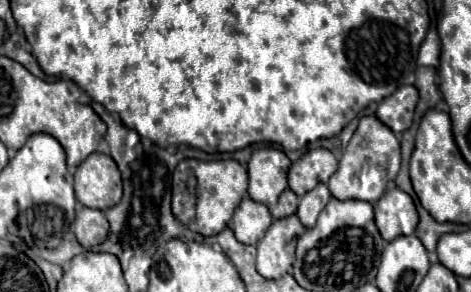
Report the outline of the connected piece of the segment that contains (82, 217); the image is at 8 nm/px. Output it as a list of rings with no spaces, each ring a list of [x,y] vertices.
[[[81,208],[75,218],[75,236],[81,246],[93,248],[107,240],[109,236],[109,222],[101,210],[93,208]]]

